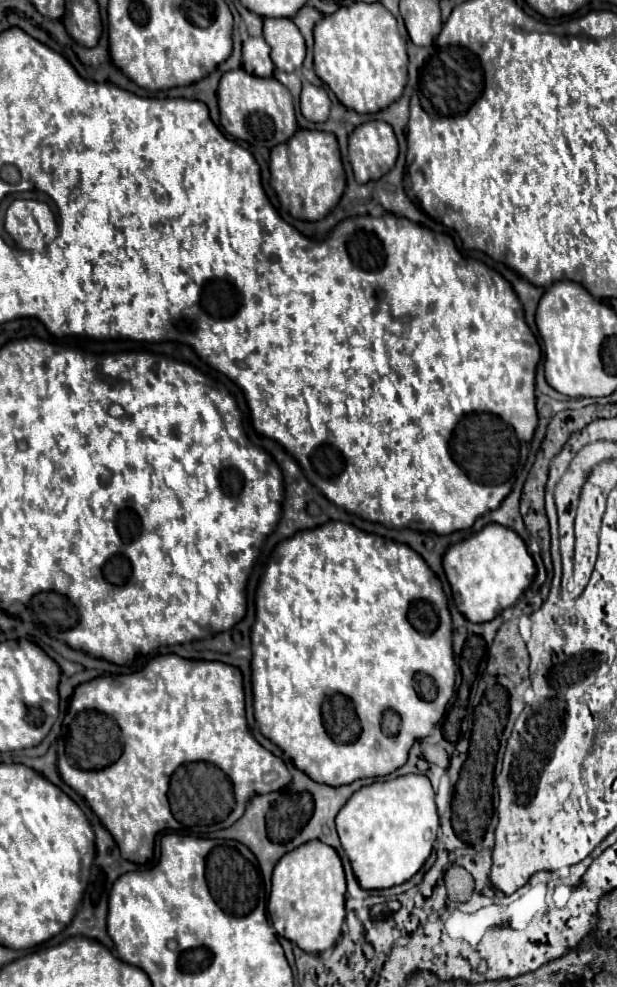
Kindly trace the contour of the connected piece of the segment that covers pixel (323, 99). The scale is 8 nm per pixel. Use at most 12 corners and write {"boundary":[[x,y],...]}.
{"boundary":[[303,81],[301,113],[323,123],[331,99],[323,87]]}

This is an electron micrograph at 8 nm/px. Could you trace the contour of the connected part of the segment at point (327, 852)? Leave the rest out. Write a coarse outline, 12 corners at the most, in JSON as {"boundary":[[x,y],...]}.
{"boundary":[[309,841],[273,870],[267,915],[307,953],[345,921],[337,851]]}

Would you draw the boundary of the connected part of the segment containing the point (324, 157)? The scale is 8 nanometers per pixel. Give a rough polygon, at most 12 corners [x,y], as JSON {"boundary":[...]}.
{"boundary":[[299,129],[273,147],[283,209],[323,219],[345,191],[333,133]]}

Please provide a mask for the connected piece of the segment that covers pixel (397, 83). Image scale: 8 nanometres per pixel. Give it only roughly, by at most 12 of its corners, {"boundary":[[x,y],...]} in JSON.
{"boundary":[[353,3],[315,25],[315,73],[355,113],[403,95],[395,17]]}

